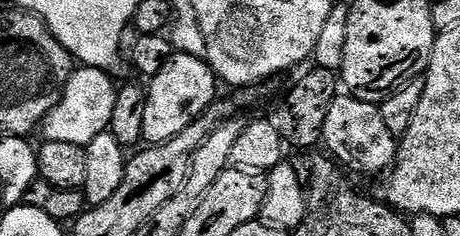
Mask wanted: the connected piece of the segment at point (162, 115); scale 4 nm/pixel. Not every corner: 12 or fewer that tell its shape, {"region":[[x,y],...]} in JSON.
{"region":[[182,51],[147,82],[142,135],[161,145],[217,100],[207,60]]}

